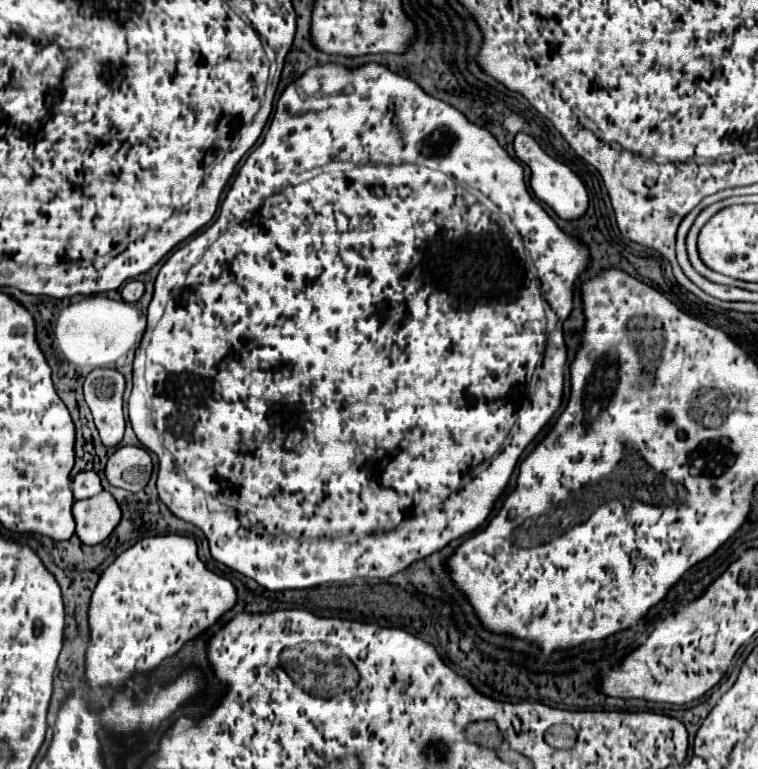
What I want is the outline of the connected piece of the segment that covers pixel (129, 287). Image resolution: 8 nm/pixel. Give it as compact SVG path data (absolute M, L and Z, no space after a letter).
M133 279L133 281L129 281L123 289L121 289L121 297L123 297L123 301L127 301L127 303L137 303L139 299L141 299L141 295L143 295L143 283L141 281L137 281L137 279Z

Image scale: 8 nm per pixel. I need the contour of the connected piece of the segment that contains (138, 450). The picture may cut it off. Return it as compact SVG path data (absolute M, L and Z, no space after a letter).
M135 445L119 447L109 457L105 467L107 481L131 493L139 493L145 489L151 471L153 471L153 463L149 453L143 447L135 447Z

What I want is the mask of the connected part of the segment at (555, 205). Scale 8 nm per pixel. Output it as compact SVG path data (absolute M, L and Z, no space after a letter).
M517 133L515 141L513 141L513 149L519 161L523 161L529 169L531 169L531 189L535 193L537 199L545 201L563 221L579 221L589 205L589 197L587 197L587 189L581 183L581 179L563 163L555 161L553 157L549 157L544 150L539 147L539 143L527 135L527 133Z

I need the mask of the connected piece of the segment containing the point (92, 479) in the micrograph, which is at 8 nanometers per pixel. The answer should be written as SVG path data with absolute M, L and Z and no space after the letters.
M81 471L71 479L71 489L75 499L89 499L103 491L99 475L95 471Z

